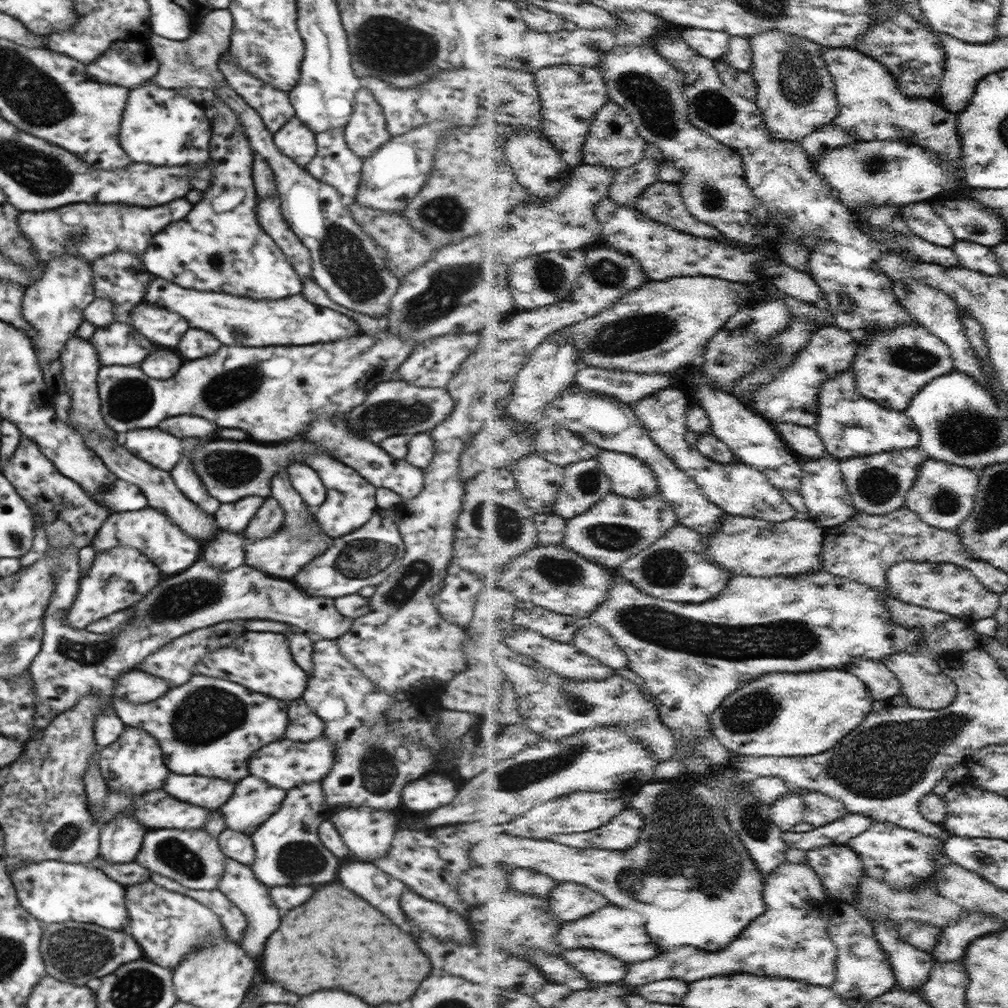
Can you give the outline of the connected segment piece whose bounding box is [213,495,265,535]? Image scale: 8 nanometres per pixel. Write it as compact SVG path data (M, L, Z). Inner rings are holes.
M250 495L233 503L220 503L220 508L213 517L221 530L243 535L252 517L260 510L264 499Z

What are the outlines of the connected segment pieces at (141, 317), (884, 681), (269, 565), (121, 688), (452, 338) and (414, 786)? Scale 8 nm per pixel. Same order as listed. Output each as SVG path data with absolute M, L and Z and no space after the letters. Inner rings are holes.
M146 300L138 303L131 312L131 325L142 336L162 346L176 346L182 334L190 328L180 314L172 314Z
M857 658L847 665L846 670L863 678L878 701L903 693L903 682L885 661Z
M314 516L309 525L303 528L303 538L293 535L288 529L280 528L273 535L257 538L254 541L249 541L248 544L244 544L243 547L247 556L245 564L260 572L268 573L270 576L291 580L300 569L308 564L308 561L321 555L332 543L333 538L321 529L317 518Z
M137 668L121 674L113 684L113 696L132 704L146 704L166 694L172 686L165 680Z
M479 333L444 335L418 343L399 367L398 379L418 387L447 389L448 381L460 372L462 362L476 350L478 343Z
M434 774L410 782L402 792L402 800L406 808L424 812L424 810L436 810L440 806L450 804L456 792L458 792L456 784L450 778Z

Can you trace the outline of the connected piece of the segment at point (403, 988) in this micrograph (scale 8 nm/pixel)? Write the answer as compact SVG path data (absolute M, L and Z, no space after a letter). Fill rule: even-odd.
M324 886L304 906L298 906L282 916L280 928L272 934L272 938L268 938L262 958L264 978L280 982L286 990L304 996L320 988L338 988L364 998L368 1004L408 1000L430 970L430 960L420 952L408 934L344 886Z

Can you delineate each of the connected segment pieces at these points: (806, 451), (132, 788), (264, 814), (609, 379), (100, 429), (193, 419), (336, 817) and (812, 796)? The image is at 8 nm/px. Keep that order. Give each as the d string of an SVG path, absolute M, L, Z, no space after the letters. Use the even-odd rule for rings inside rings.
M780 422L776 424L776 427L786 439L786 442L804 460L827 456L827 443L820 436L817 427L802 426L793 422Z
M132 726L125 727L124 732L116 742L101 748L98 759L99 772L104 778L107 787L131 797L162 789L164 780L170 774L169 768L164 764L162 750L158 745L158 741L152 739L152 736L146 731Z
M248 776L236 784L232 798L220 808L228 829L251 835L264 821L280 810L286 792L268 782Z
M584 367L580 370L577 384L582 390L595 390L604 394L612 394L619 400L637 404L643 398L651 397L672 386L670 373L644 374L636 371L622 371L620 369Z
M73 334L73 337L69 338L69 341L65 344L59 356L59 361L63 365L62 377L65 380L67 392L70 393L70 398L72 399L69 418L81 430L87 430L87 432L93 432L94 434L99 434L99 436L105 436L105 438L113 438L116 432L108 426L101 413L101 402L97 389L98 372L101 364L94 345L89 341L89 338L80 338Z
M176 416L164 419L157 424L157 427L178 438L186 437L210 437L218 431L216 423L210 422L198 416Z
M350 808L338 814L333 812L330 820L344 840L344 845L360 861L368 863L372 858L388 855L396 832L396 816L380 810Z
M813 791L806 792L805 797L808 805L806 821L816 827L830 825L851 813L843 800L832 795Z

